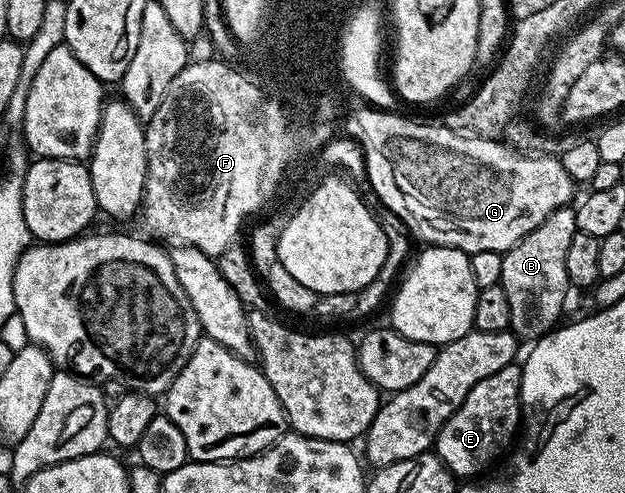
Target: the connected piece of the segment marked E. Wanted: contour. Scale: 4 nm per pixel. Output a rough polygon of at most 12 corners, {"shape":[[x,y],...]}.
{"shape":[[515,361],[483,377],[439,429],[454,477],[504,453],[523,423]]}

